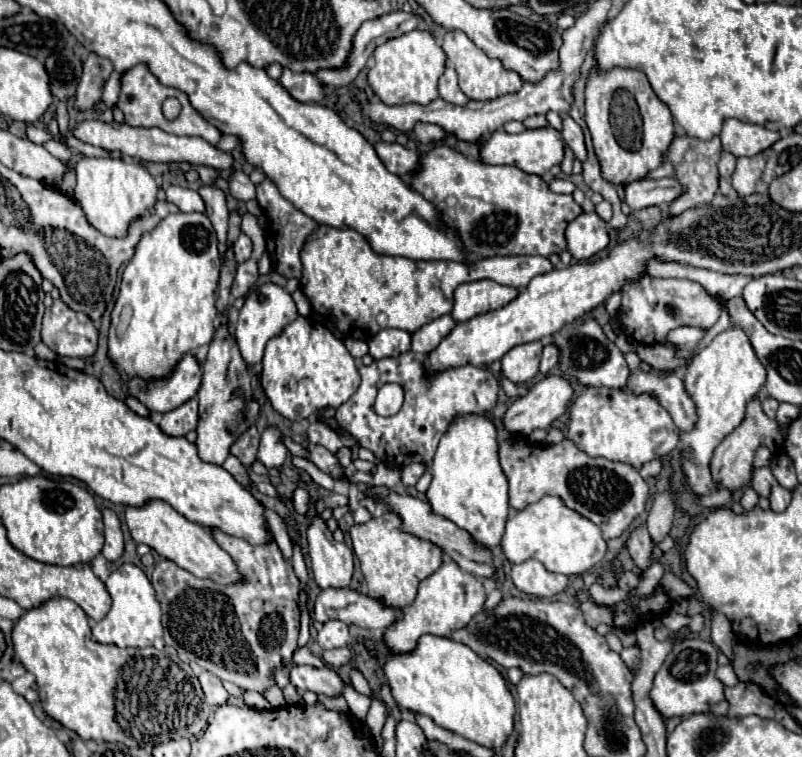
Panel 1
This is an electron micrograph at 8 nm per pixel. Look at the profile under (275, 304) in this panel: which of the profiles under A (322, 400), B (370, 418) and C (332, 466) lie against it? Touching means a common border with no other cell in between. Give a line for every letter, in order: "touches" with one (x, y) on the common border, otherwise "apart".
A: touches (276, 336)
B: apart
C: apart

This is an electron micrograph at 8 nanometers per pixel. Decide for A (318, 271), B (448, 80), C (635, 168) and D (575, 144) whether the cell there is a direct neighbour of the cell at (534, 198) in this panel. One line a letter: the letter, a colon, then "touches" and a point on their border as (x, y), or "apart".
A: touches (509, 255)
B: apart
C: apart
D: apart

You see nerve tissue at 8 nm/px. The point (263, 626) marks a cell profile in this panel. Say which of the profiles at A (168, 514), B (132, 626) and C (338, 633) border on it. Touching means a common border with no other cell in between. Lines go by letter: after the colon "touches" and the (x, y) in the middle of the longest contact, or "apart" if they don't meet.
A: touches (208, 578)
B: touches (160, 607)
C: apart

